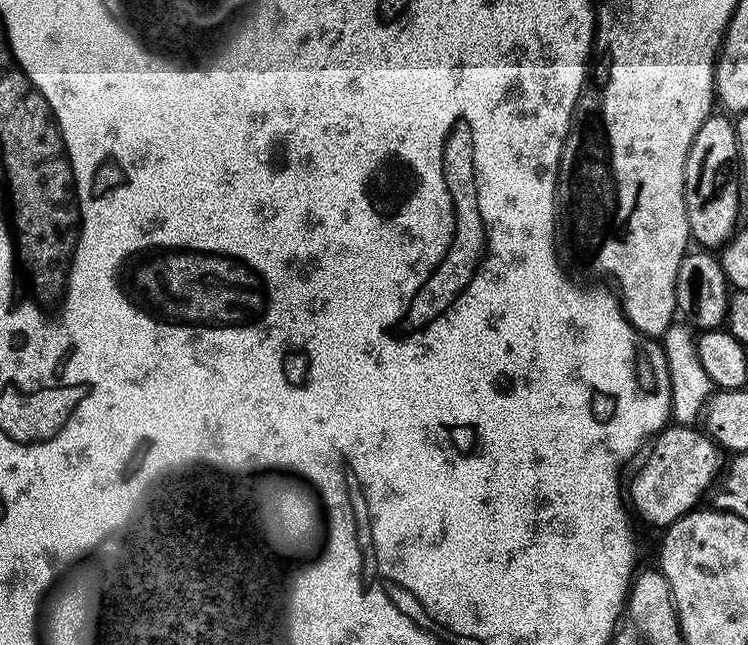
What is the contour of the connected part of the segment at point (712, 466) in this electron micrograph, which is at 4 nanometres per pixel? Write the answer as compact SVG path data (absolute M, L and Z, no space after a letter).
M672 422L656 433L639 464L640 469L626 484L627 503L635 515L637 512L646 523L663 530L699 505L696 503L703 498L704 491L708 487L709 491L721 475L726 456L707 432L696 426Z

